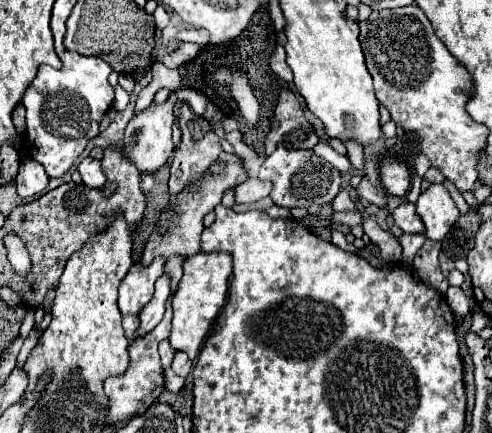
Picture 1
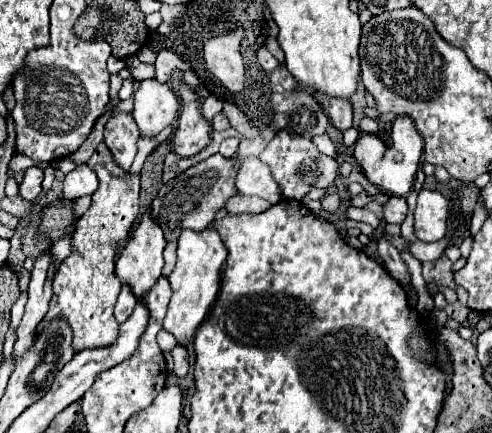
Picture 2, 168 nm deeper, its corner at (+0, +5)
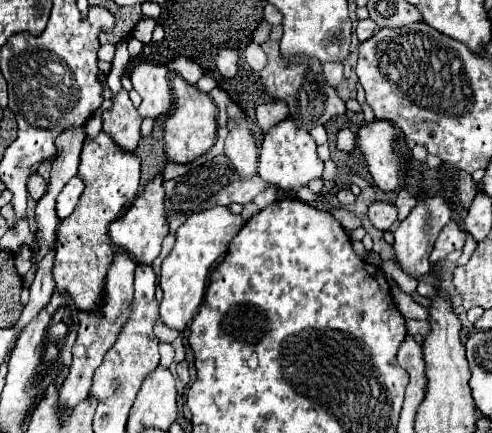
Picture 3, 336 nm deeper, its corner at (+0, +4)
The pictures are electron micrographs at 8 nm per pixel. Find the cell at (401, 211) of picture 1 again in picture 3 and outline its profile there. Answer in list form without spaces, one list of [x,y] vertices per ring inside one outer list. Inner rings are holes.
[[[375,201],[369,205],[367,209],[369,221],[379,229],[379,231],[387,231],[393,221],[397,221],[397,209],[391,203],[383,203],[383,201]]]

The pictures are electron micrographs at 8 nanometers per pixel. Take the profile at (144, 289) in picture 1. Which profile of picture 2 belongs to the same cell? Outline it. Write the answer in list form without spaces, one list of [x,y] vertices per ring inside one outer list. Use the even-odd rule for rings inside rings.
[[[143,214],[143,218],[141,218],[139,226],[135,228],[133,236],[123,246],[123,250],[121,250],[119,258],[117,258],[117,270],[115,270],[119,282],[123,286],[129,284],[133,296],[137,296],[137,298],[145,296],[145,292],[149,292],[149,288],[153,288],[153,284],[157,284],[157,280],[161,278],[165,244],[167,244],[167,240],[163,238],[163,230],[151,220],[149,214]]]

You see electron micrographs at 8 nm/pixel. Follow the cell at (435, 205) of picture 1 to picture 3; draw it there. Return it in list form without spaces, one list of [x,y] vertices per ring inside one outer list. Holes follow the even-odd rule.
[[[425,197],[421,203],[415,205],[415,209],[411,211],[411,215],[401,221],[401,225],[397,227],[395,235],[395,257],[399,267],[413,279],[419,279],[421,275],[427,275],[431,271],[431,263],[429,263],[429,253],[433,249],[433,243],[439,235],[439,231],[443,229],[443,225],[449,221],[451,217],[451,209],[447,205],[447,201],[443,197]]]

